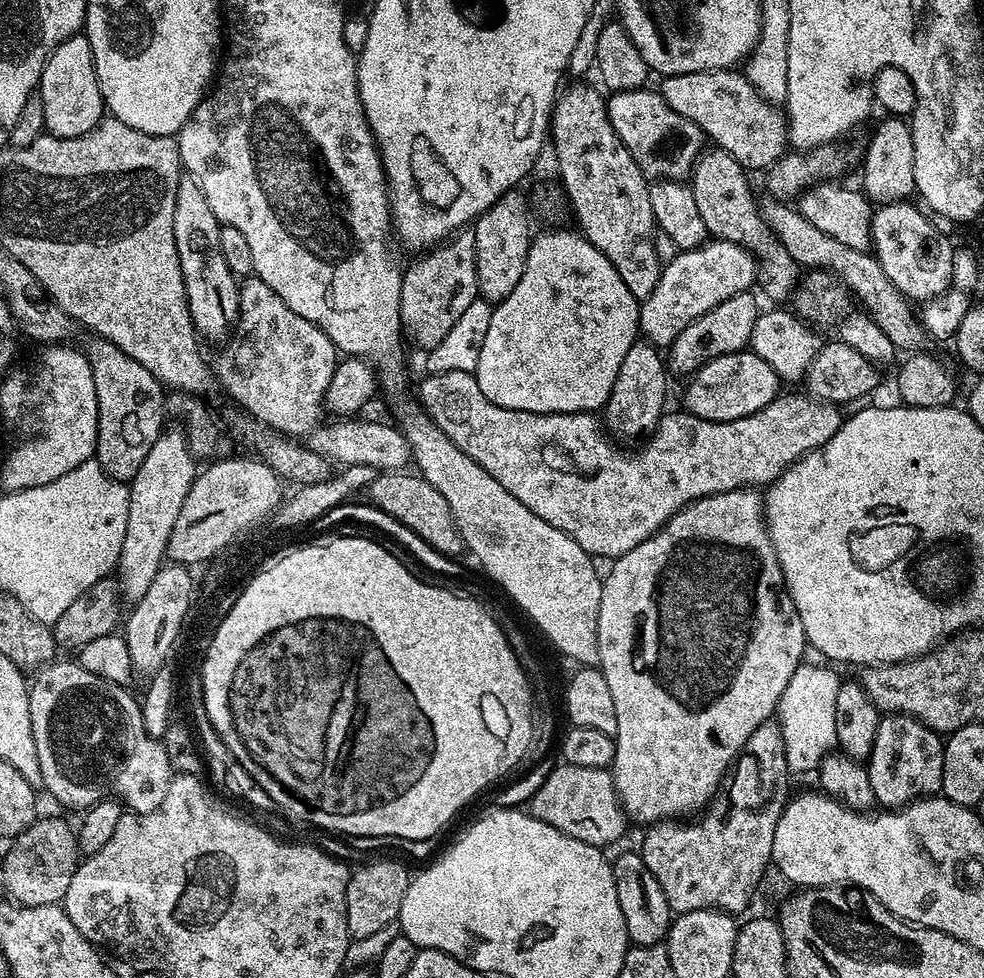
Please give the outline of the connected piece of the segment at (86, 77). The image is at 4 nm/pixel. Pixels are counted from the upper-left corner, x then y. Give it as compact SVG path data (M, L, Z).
M77 34L66 38L48 56L40 75L38 89L42 106L46 110L45 129L58 138L78 138L94 130L105 119L106 109L102 90L98 86L98 74L94 66L94 50L90 50L87 36Z

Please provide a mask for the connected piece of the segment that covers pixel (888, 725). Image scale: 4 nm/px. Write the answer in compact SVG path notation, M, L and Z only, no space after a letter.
M881 715L874 734L874 744L866 761L870 787L881 809L899 810L913 800L939 793L942 789L943 765L944 740L941 733L912 716Z

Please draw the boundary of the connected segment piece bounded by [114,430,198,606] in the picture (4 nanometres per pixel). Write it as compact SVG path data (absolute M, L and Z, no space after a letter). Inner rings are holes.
M164 430L128 484L130 514L126 518L126 538L122 538L120 562L114 569L118 595L125 605L134 606L139 602L150 582L154 582L154 574L158 574L165 563L170 530L174 530L182 502L186 502L186 494L198 475L196 464L197 457L192 455L183 431Z

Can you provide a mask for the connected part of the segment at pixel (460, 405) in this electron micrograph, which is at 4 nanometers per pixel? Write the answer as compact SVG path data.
M462 370L428 374L424 378L425 380L420 384L420 400L424 403L421 405L423 411L427 412L428 417L440 427L442 434L446 434L450 438L450 442L454 442L454 446L458 446L470 458L474 458L474 462L478 462L478 466L482 466L482 470L486 470L494 478L498 478L498 482L502 482L502 486L506 486L506 490L510 490L510 494L514 494L514 498L518 498L518 502L522 502L522 506L527 506L530 510L534 510L534 514L538 514L538 518L546 518L546 522L550 522L550 526L570 534L570 538L574 538L574 542L578 542L578 546L582 546L582 550L586 550L588 555L593 558L599 558L599 556L615 558L634 550L634 546L646 542L654 533L659 532L668 523L669 518L678 515L688 504L694 504L710 494L760 486L756 484L761 484L761 486L773 484L787 468L796 463L797 460L801 460L805 454L818 450L823 444L830 442L830 438L834 438L834 434L838 434L842 423L841 409L837 405L823 403L817 400L815 396L807 394L801 394L801 396L784 396L785 394L780 394L762 410L758 410L746 418L734 418L734 422L710 422L709 420L692 416L687 410L679 410L680 412L665 411L664 415L660 417L656 431L651 433L650 438L645 439L639 445L641 448L637 452L623 452L619 448L621 445L614 442L613 437L606 431L603 423L593 413L527 412L526 410L503 408L497 404L491 404L486 398L486 394L482 394L482 390L478 386L473 373L463 372Z

